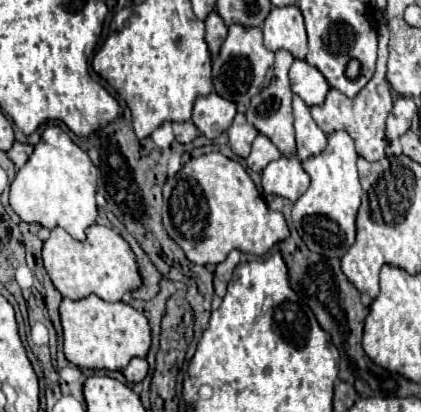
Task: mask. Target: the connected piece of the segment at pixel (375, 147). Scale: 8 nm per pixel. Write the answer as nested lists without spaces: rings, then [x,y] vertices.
[[[381,23],[377,27],[379,33],[379,49],[385,51],[385,55],[379,55],[377,59],[377,69],[371,77],[371,81],[353,97],[349,99],[347,95],[343,95],[337,89],[331,89],[325,97],[323,105],[313,105],[311,107],[311,115],[315,119],[315,123],[325,131],[325,133],[333,133],[337,129],[343,129],[351,135],[351,139],[355,141],[357,153],[369,161],[377,161],[385,157],[385,147],[387,147],[387,135],[385,135],[385,119],[393,107],[393,99],[391,99],[391,85],[385,79],[387,73],[387,43],[389,43],[389,27],[385,23]]]

